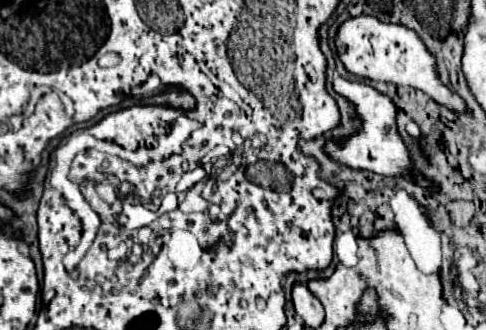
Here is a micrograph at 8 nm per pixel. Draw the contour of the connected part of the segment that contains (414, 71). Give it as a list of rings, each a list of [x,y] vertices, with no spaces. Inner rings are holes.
[[[356,16],[340,24],[334,44],[340,62],[350,74],[378,82],[414,86],[454,112],[466,110],[460,96],[452,94],[444,84],[440,84],[434,56],[430,56],[418,34],[410,32],[410,28],[402,28],[400,24],[382,24],[380,20],[374,20],[374,16]]]

